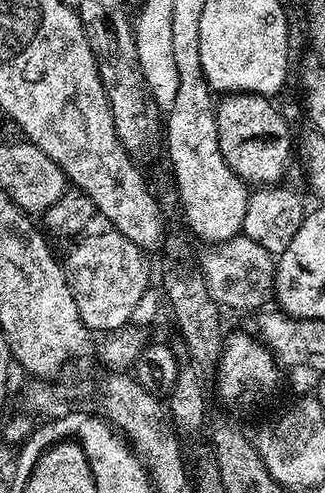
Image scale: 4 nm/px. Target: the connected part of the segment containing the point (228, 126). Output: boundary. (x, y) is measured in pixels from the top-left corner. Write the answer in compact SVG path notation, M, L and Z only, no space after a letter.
M248 92L223 94L217 100L219 151L224 161L247 185L278 185L286 175L292 155L292 137L286 119L264 95Z

